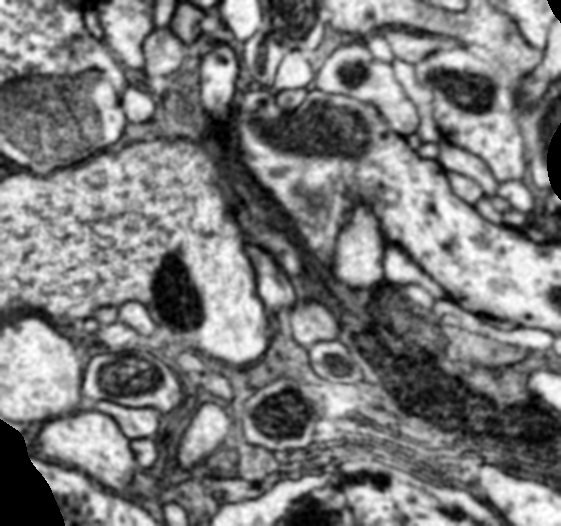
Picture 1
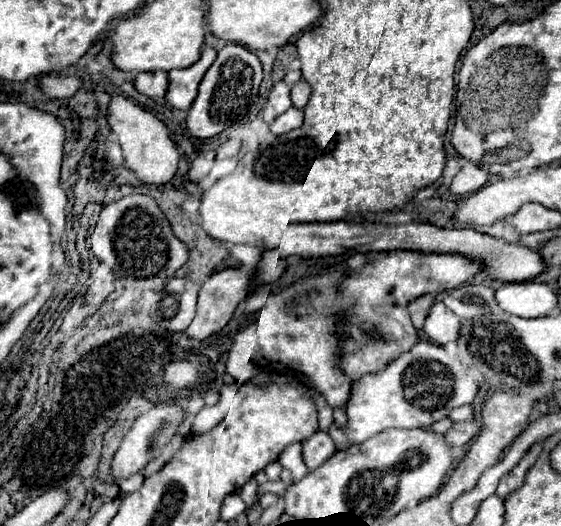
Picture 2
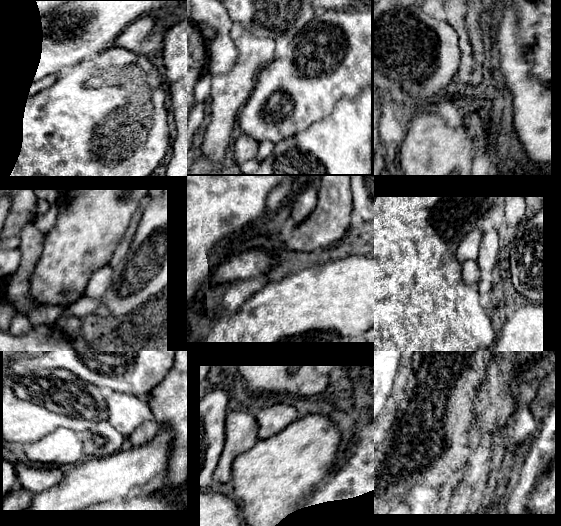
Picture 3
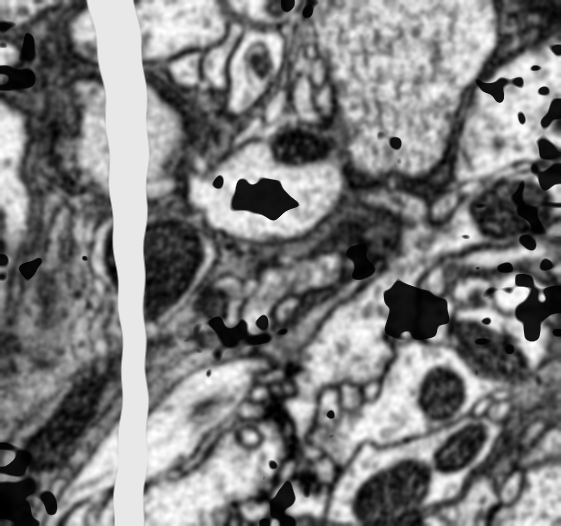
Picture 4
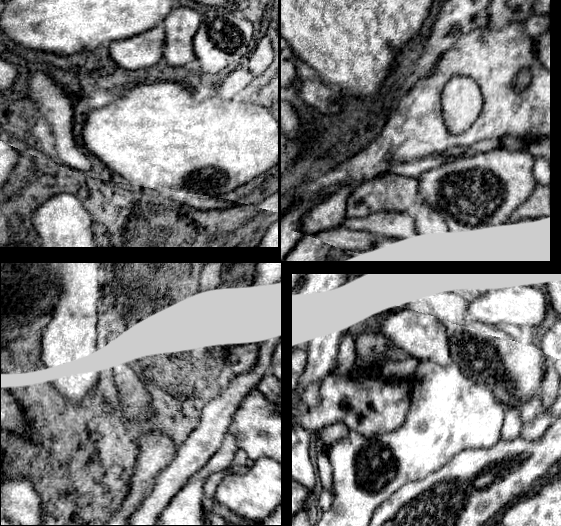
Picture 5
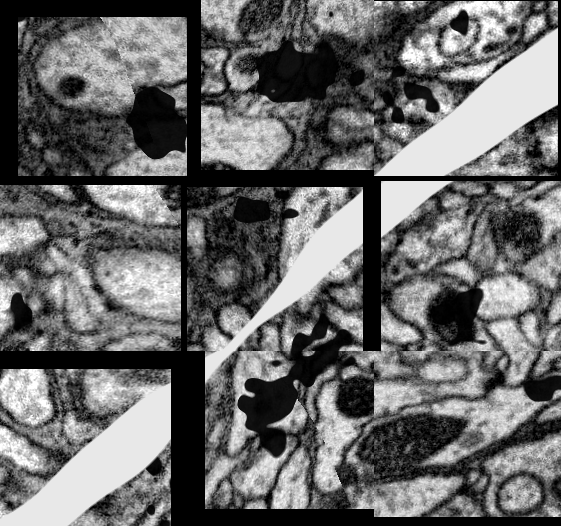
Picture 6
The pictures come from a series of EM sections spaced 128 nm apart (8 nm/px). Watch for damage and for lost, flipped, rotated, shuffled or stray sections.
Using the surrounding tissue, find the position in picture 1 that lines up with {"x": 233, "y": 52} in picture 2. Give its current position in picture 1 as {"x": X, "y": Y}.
{"x": 94, "y": 386}

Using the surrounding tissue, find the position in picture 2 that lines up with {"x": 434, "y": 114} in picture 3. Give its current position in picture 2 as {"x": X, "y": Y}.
{"x": 130, "y": 190}

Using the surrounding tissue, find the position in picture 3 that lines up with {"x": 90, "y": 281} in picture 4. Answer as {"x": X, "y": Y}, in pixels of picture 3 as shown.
{"x": 442, "y": 8}

